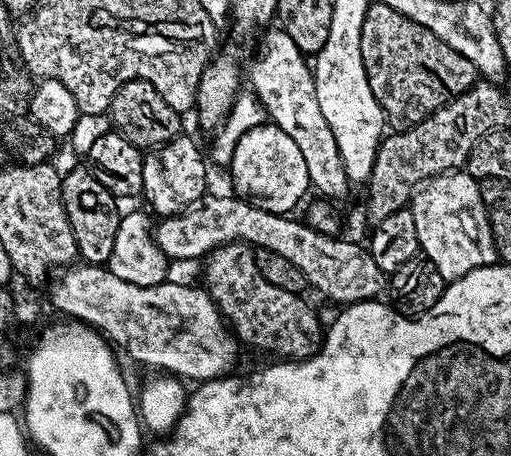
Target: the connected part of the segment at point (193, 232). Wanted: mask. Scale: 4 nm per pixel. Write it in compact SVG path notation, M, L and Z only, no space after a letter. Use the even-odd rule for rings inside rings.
M207 195L192 203L183 213L177 213L171 217L161 218L157 222L152 233L152 240L158 246L159 251L167 259L174 257L178 261L194 261L205 258L207 255L220 248L222 245L231 245L234 241L243 242L255 250L276 251L284 259L289 259L299 271L304 271L304 279L311 290L319 289L326 297L334 301L342 301L343 306L352 305L355 301L372 301L379 296L384 289L384 274L380 267L376 267L376 259L372 259L369 248L365 244L357 245L354 241L337 241L339 238L326 233L317 233L305 220L293 221L290 215L282 216L260 210L243 200L237 195L230 197L213 197Z

